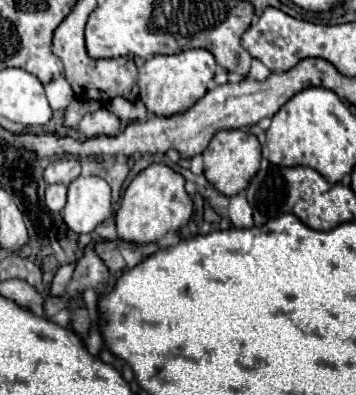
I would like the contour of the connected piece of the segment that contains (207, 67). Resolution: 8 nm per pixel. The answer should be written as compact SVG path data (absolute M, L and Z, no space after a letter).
M188 50L172 56L152 56L144 62L138 72L138 86L140 86L140 100L148 108L148 112L156 116L172 116L176 112L184 112L208 92L208 84L214 78L216 60L214 56L204 50Z

